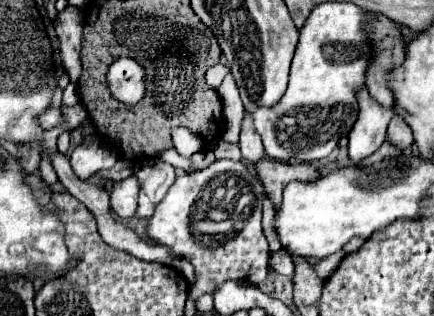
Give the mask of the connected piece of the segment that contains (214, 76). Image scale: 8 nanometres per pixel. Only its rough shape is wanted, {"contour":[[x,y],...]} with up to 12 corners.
{"contour":[[216,64],[206,72],[206,82],[218,88],[230,72],[228,64]]}

